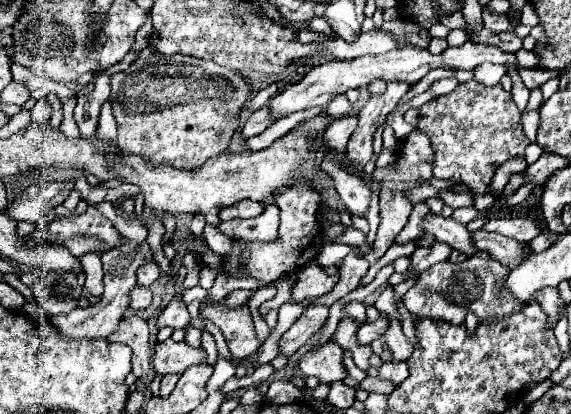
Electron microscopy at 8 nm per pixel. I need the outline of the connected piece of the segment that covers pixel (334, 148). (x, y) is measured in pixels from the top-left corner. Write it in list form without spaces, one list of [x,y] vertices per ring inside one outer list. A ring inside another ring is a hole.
[[[345,116],[345,118],[333,120],[329,124],[329,130],[325,130],[325,134],[323,134],[323,144],[327,146],[327,154],[333,154],[333,156],[341,154],[355,128],[357,128],[355,116]]]

